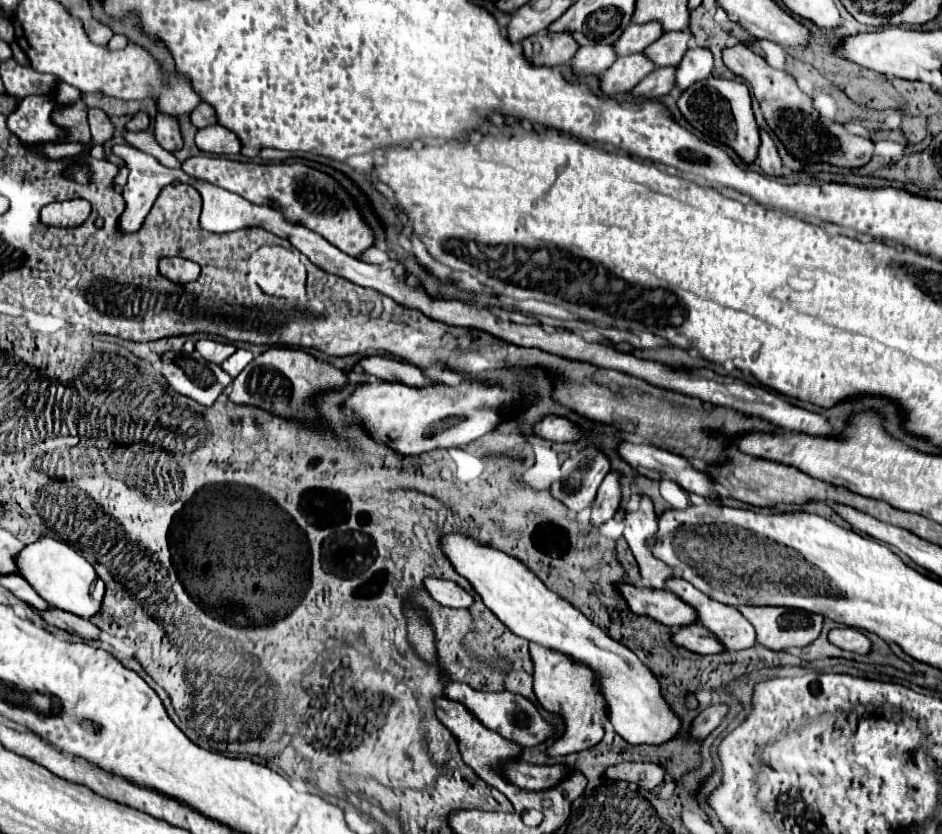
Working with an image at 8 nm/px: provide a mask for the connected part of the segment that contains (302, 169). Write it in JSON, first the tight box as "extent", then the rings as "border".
{"extent":[183,156,373,256],"border":[[[197,156],[197,158],[189,158],[183,164],[183,170],[195,178],[207,180],[219,188],[235,192],[255,204],[265,206],[269,200],[279,202],[283,206],[283,216],[291,224],[301,224],[317,232],[319,236],[323,236],[327,242],[331,242],[333,246],[337,246],[341,252],[349,256],[357,256],[373,244],[373,234],[363,222],[363,218],[359,216],[347,192],[333,178],[305,164],[299,164],[299,162],[297,164],[243,164],[227,158]]]}

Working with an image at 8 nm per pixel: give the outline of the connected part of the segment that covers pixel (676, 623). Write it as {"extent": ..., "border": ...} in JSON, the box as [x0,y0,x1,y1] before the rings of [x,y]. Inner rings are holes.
{"extent":[619,584,697,628],"border":[[[623,584],[619,586],[619,592],[627,600],[629,608],[635,614],[645,614],[651,616],[653,620],[671,626],[671,628],[681,628],[697,622],[697,612],[693,606],[685,604],[675,596],[673,592],[667,590],[643,590],[633,584]]]}

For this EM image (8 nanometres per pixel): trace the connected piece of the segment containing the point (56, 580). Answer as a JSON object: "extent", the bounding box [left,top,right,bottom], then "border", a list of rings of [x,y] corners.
{"extent":[19,538,105,620],"border":[[[41,538],[35,544],[25,546],[19,554],[19,570],[23,578],[37,590],[37,594],[59,610],[87,620],[101,610],[105,594],[103,580],[97,576],[95,568],[65,542],[59,542],[55,538]]]}

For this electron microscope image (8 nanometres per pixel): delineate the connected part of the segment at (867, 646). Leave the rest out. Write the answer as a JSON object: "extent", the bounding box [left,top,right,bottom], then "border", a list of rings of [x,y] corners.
{"extent":[829,628,871,654],"border":[[[835,628],[829,632],[829,642],[835,644],[841,650],[849,650],[855,654],[869,654],[871,652],[871,640],[855,630],[855,628]]]}

